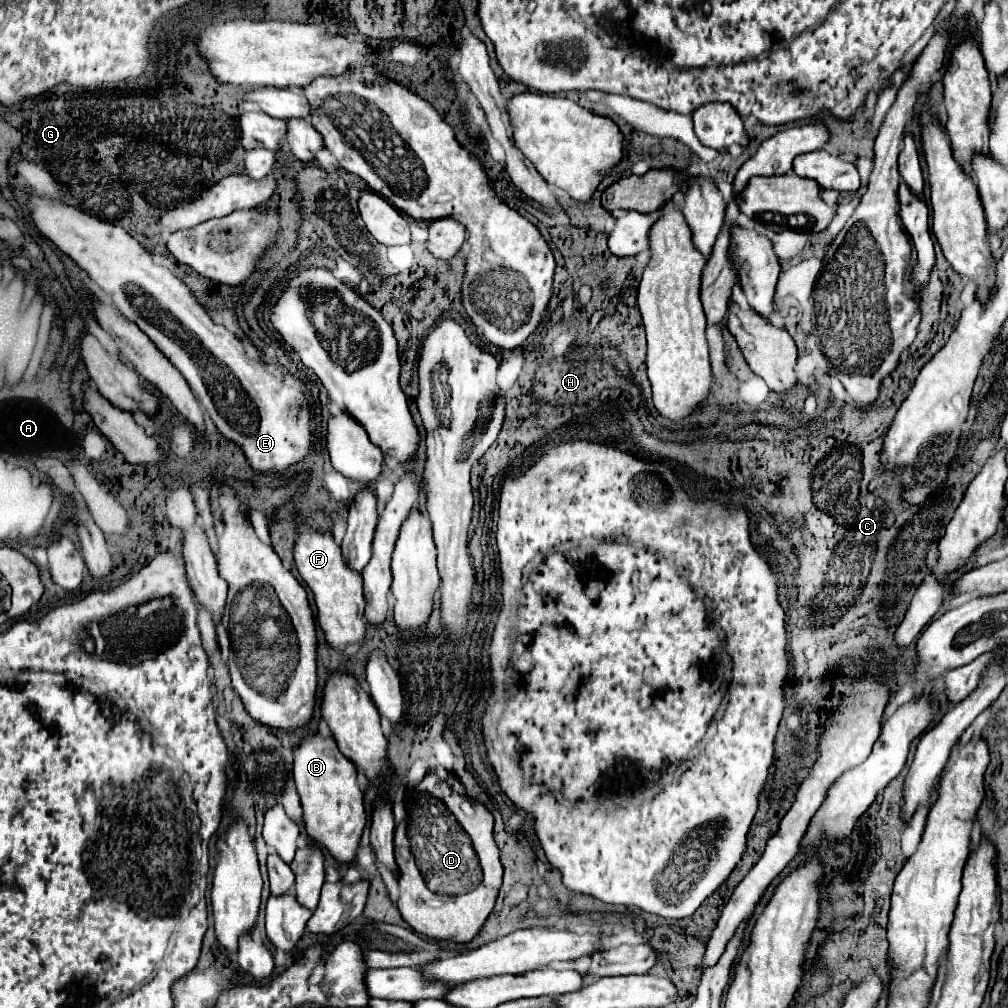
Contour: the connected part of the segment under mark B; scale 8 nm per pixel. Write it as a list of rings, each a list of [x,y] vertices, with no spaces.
[[[311,733],[293,749],[293,777],[301,797],[309,837],[321,843],[339,863],[351,863],[357,857],[359,839],[367,823],[355,765],[337,749],[333,737]]]

